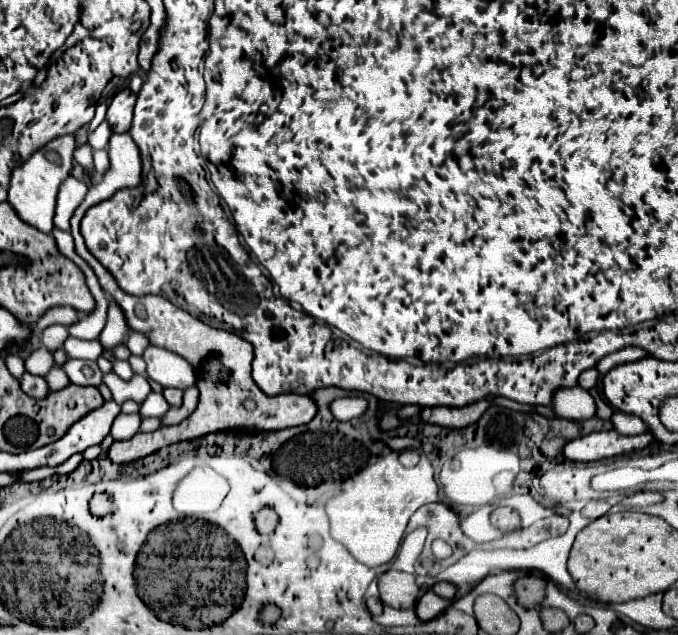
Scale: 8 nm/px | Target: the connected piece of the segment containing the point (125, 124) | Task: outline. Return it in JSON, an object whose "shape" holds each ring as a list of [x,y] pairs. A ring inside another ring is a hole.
{"shape":[[[123,88],[113,102],[107,108],[107,122],[111,124],[113,132],[127,132],[131,128],[131,118],[133,118],[133,106],[135,106],[135,92],[131,88]]]}

